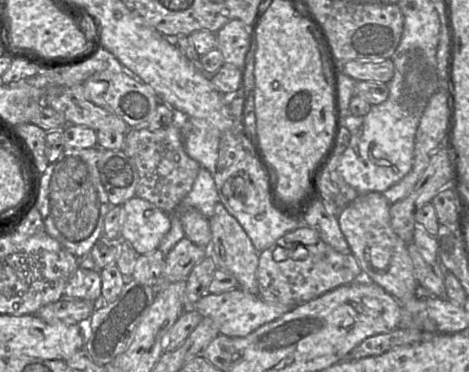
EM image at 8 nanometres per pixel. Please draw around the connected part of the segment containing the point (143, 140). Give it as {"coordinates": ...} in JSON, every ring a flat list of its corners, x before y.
{"coordinates":[[178,122,157,131,150,131,147,128,130,129,124,134,122,148,122,151,134,161,139,174,135,195,170,214,175,212,190,192,201,169,201,166,184,150]]}

